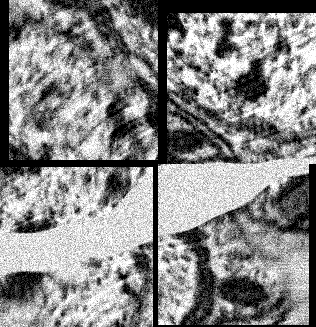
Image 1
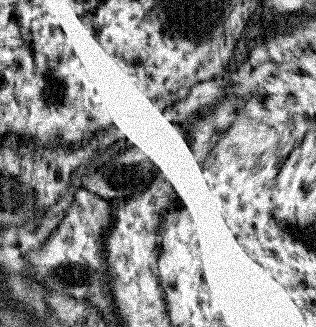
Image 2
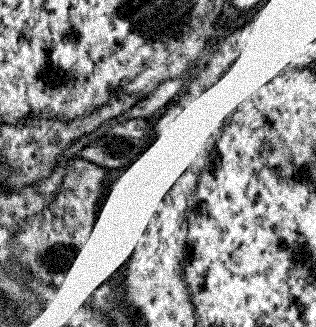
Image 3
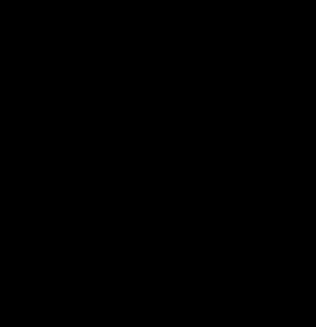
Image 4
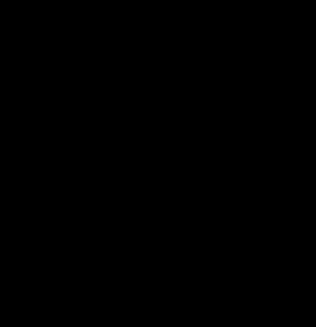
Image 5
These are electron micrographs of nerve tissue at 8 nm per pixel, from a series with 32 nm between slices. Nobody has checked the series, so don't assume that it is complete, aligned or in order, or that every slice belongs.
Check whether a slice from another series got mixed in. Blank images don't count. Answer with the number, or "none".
none

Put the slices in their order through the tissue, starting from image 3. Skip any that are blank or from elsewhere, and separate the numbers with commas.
3, 1, 2

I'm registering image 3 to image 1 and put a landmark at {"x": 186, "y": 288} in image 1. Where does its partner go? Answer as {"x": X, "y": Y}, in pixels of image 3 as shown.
{"x": 144, "y": 283}

